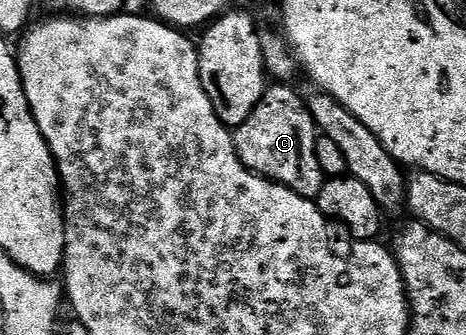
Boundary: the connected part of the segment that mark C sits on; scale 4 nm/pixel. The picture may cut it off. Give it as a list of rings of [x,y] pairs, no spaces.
[[[275,83],[263,92],[253,115],[233,133],[235,150],[249,172],[289,187],[302,197],[318,198],[324,183],[321,163],[317,163],[317,130],[306,100],[287,83]]]

